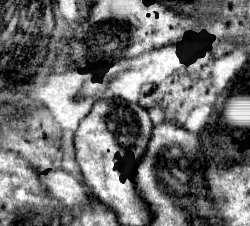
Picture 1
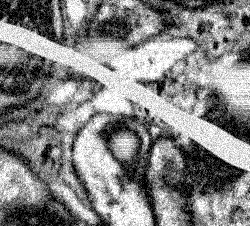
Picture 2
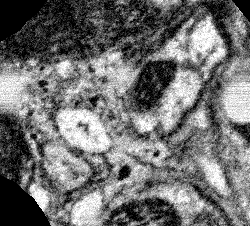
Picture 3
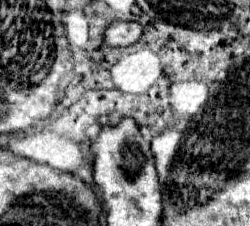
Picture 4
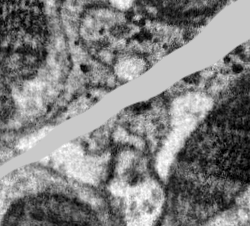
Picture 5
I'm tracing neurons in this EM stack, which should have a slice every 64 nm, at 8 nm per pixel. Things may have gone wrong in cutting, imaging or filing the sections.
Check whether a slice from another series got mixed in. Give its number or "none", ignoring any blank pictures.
none

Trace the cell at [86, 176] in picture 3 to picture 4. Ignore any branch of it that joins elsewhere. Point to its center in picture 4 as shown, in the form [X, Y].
[121, 34]

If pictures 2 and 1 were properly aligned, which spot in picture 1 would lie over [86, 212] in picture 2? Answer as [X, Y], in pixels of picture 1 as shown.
[89, 206]

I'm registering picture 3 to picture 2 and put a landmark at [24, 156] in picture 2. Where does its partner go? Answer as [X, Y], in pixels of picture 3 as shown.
[219, 166]

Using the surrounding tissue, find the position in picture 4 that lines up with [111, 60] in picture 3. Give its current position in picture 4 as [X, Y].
[175, 136]

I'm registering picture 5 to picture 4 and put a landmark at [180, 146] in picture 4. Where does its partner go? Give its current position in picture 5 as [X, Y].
[186, 155]

